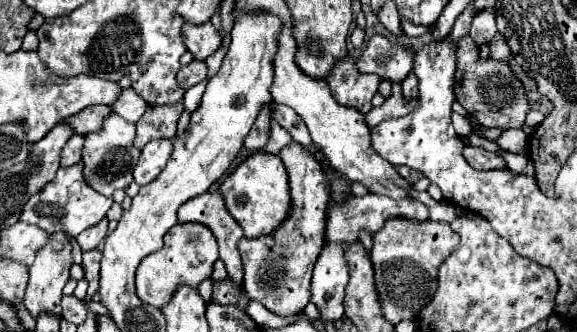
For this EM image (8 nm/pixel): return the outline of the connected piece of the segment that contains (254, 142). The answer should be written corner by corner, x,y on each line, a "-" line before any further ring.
269,106
261,108
261,114
257,116
251,132
245,138
245,148
251,152
261,152
269,140
269,126
271,126
271,110

